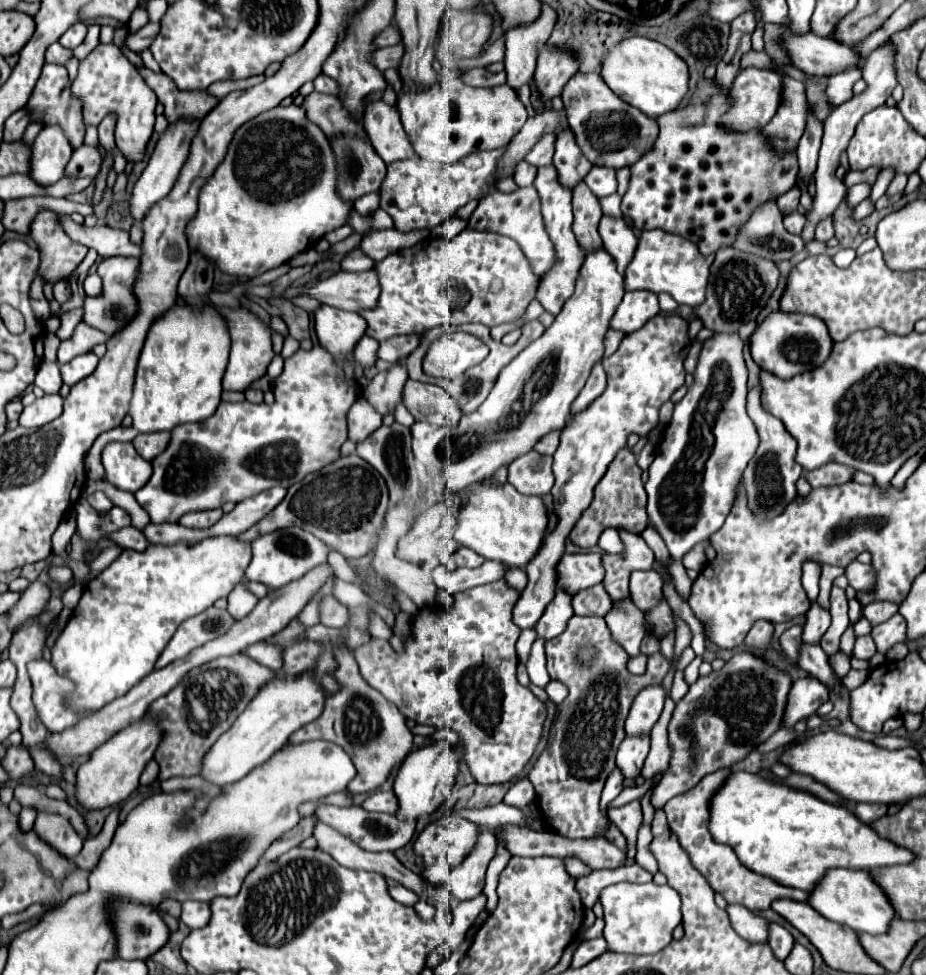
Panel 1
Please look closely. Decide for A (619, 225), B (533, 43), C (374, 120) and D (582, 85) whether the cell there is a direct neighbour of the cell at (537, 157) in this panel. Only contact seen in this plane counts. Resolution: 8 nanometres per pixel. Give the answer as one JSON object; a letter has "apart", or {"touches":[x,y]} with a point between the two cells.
{"A":"apart","B":"apart","C":"apart","D":"apart"}

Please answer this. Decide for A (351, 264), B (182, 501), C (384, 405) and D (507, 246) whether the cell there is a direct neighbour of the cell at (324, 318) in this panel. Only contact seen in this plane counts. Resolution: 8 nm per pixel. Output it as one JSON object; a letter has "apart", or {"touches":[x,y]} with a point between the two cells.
{"A":"apart","B":{"touches":[327,351]},"C":"apart","D":{"touches":[365,321]}}

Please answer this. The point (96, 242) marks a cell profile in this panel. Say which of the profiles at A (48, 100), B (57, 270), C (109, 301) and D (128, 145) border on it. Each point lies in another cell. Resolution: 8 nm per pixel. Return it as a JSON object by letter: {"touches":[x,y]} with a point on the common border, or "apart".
{"A":"apart","B":{"touches":[69,236]},"C":{"touches":[122,256]},"D":"apart"}

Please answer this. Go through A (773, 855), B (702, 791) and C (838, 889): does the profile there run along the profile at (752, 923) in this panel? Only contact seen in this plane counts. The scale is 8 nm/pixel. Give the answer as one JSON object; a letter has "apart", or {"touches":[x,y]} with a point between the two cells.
{"A":"apart","B":{"touches":[744,906]},"C":"apart"}

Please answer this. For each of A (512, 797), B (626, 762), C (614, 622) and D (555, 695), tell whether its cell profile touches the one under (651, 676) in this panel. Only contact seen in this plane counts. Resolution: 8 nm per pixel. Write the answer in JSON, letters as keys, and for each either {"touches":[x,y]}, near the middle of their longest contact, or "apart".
{"A":{"touches":[533,788]},"B":{"touches":[617,750]},"C":{"touches":[614,638]},"D":{"touches":[563,685]}}

